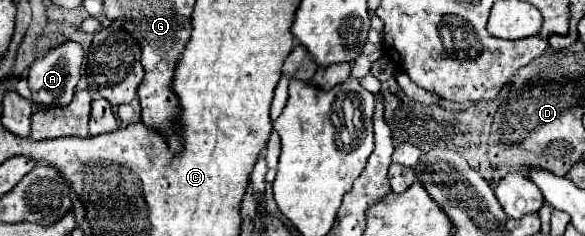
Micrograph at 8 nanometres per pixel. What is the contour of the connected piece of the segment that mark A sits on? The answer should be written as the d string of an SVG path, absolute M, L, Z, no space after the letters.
M64 41L58 47L52 47L44 57L38 57L28 71L28 81L32 89L32 101L36 105L68 105L72 101L82 65L82 47L74 41Z

